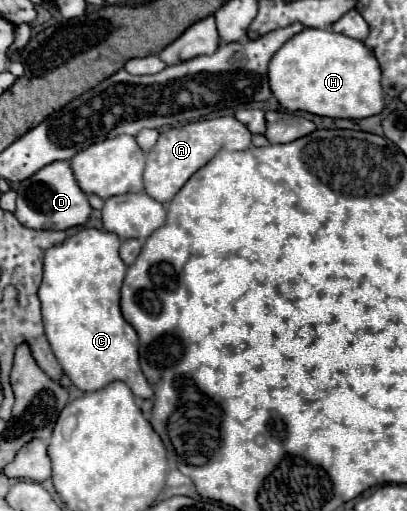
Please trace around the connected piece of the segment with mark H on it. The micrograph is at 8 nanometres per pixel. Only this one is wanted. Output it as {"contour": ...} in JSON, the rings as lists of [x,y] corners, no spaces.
{"contour":[[[305,28],[303,32],[295,34],[291,40],[287,40],[271,58],[269,62],[269,84],[273,90],[273,96],[285,106],[287,110],[303,110],[319,116],[329,118],[367,118],[375,116],[383,110],[383,90],[381,90],[381,68],[375,58],[375,54],[355,38],[349,38],[345,34],[337,34],[333,30],[323,28]]]}

